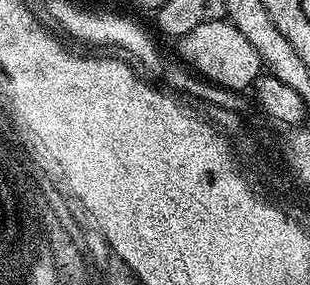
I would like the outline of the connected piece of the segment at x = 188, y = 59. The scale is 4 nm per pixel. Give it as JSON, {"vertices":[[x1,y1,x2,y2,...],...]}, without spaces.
{"vertices":[[223,19,212,23,200,23,196,31,177,38,177,56,198,76,206,78,211,85,219,85,231,91,246,91,246,88,257,82,264,66,262,56,240,35,240,31,229,20]]}

